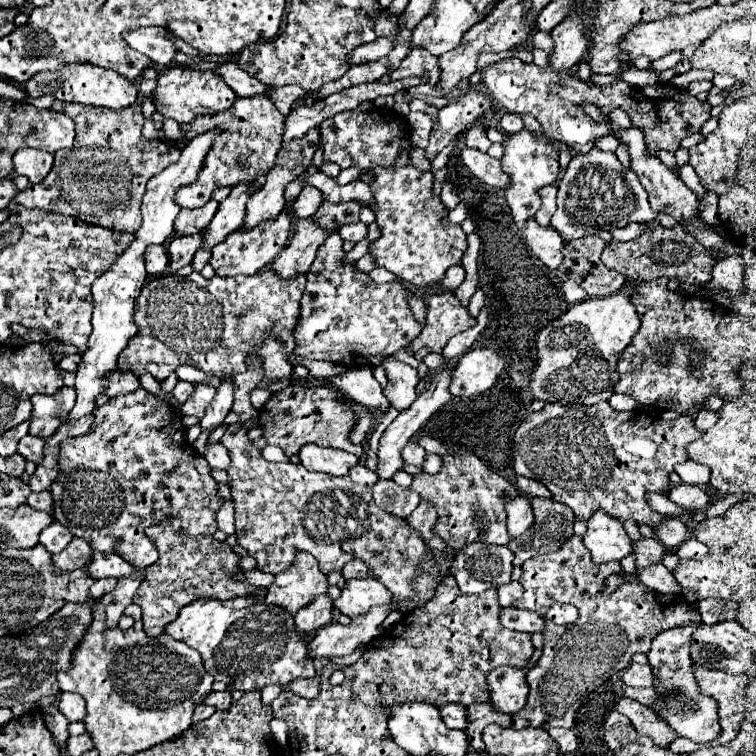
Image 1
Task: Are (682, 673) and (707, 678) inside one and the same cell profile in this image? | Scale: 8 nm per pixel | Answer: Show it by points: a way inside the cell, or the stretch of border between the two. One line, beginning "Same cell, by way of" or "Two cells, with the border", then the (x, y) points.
Two cells, with the border (693, 664), (693, 674), (700, 693), (715, 699), (718, 706), (717, 714), (721, 733), (717, 739), (705, 744)

